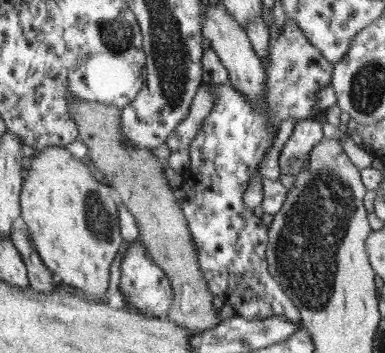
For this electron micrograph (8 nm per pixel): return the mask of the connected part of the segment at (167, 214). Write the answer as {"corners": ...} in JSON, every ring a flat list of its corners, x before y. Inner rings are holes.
{"corners":[[69,98,69,108,77,128,80,129,81,141,87,146,93,168,104,173,109,186,117,190,122,204,136,216,140,224,140,235,136,240,148,248,152,259,165,271,172,283,173,304,168,317,178,325,187,327,192,334,201,333,217,326,215,310,211,306,211,294,207,296,205,276,201,276,200,260,196,242,193,241,188,218,177,202,175,194,169,192,167,180,163,178,161,162,149,150,127,150,121,146,124,140,124,120,122,110,117,106,107,106,89,100]]}

